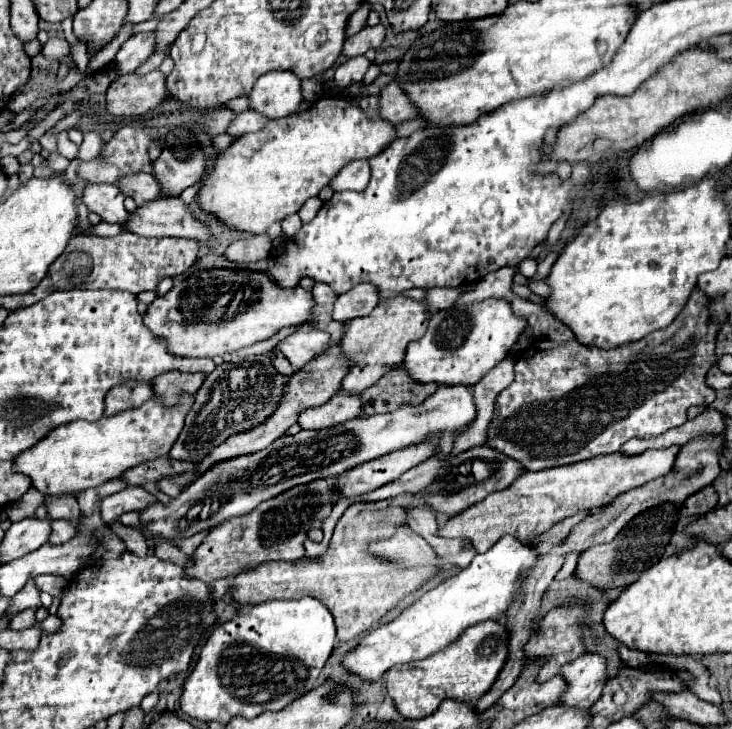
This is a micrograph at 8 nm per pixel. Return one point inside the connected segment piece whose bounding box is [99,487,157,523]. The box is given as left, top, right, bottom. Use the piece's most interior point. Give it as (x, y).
(131, 498)

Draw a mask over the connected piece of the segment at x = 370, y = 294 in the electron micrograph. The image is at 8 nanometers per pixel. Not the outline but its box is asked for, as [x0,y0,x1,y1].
[331,283,379,323]

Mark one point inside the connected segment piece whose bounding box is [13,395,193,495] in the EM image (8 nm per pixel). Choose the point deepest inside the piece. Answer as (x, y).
(73, 457)

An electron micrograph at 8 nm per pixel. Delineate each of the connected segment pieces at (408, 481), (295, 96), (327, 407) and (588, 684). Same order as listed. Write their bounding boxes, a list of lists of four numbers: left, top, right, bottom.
[[359,457,451,503],[249,71,301,119],[297,391,361,429],[557,655,605,707]]

